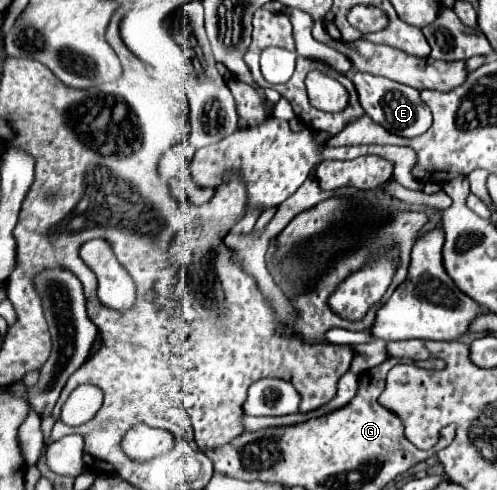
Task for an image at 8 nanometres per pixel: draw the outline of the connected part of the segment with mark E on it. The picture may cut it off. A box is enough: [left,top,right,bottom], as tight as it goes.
[352,72,432,138]

